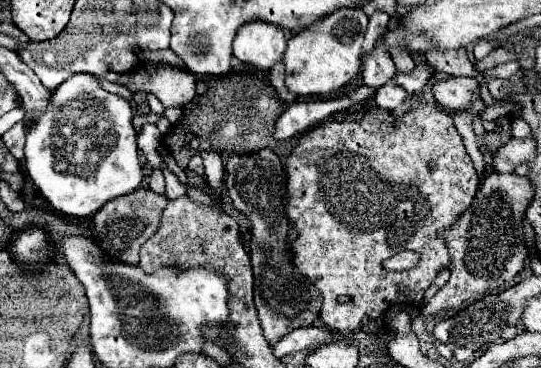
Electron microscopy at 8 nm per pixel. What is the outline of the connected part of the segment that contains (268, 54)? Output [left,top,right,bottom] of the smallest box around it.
[233,21,285,71]

